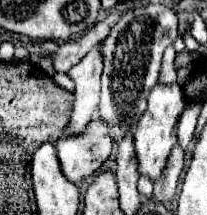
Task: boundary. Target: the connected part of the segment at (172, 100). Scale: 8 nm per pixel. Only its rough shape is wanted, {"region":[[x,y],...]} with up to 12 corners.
{"region":[[158,82],[134,130],[138,170],[156,180],[186,98]]}

